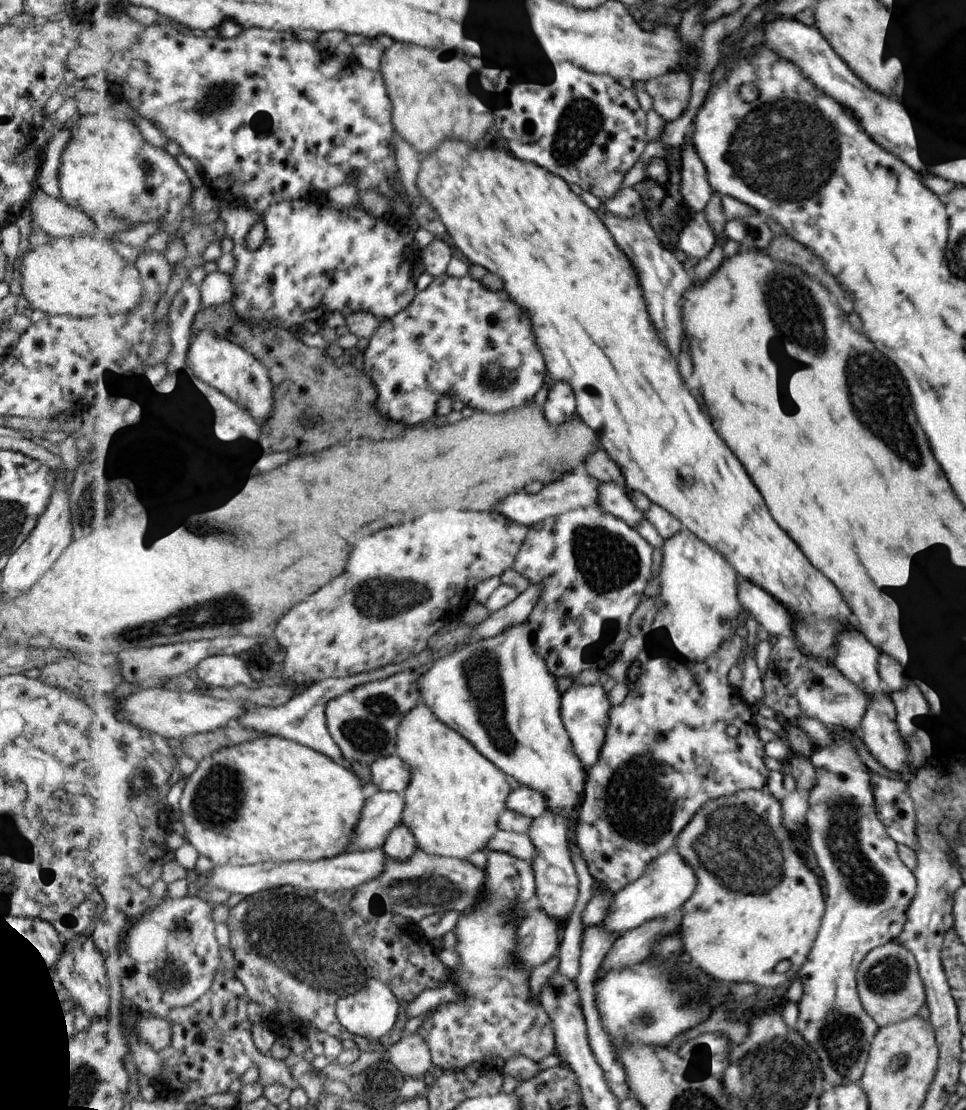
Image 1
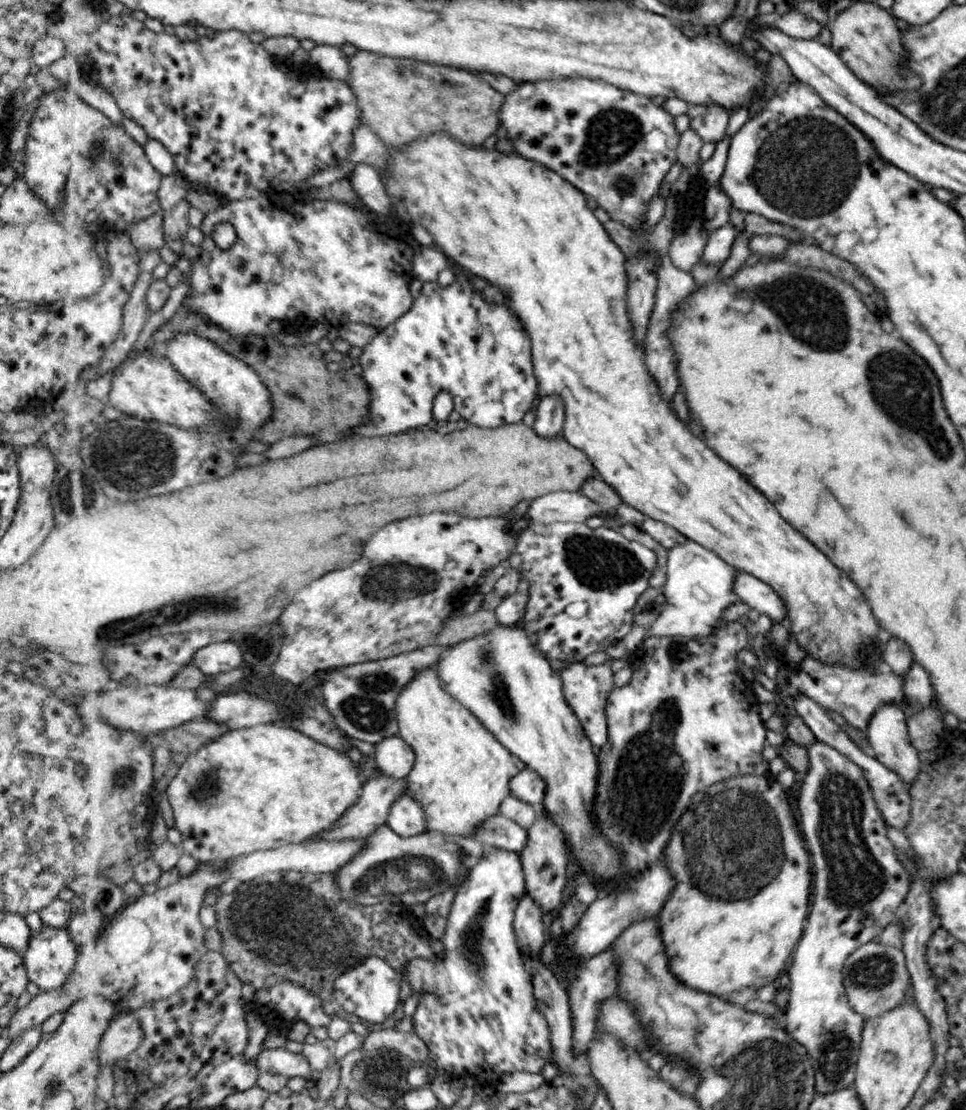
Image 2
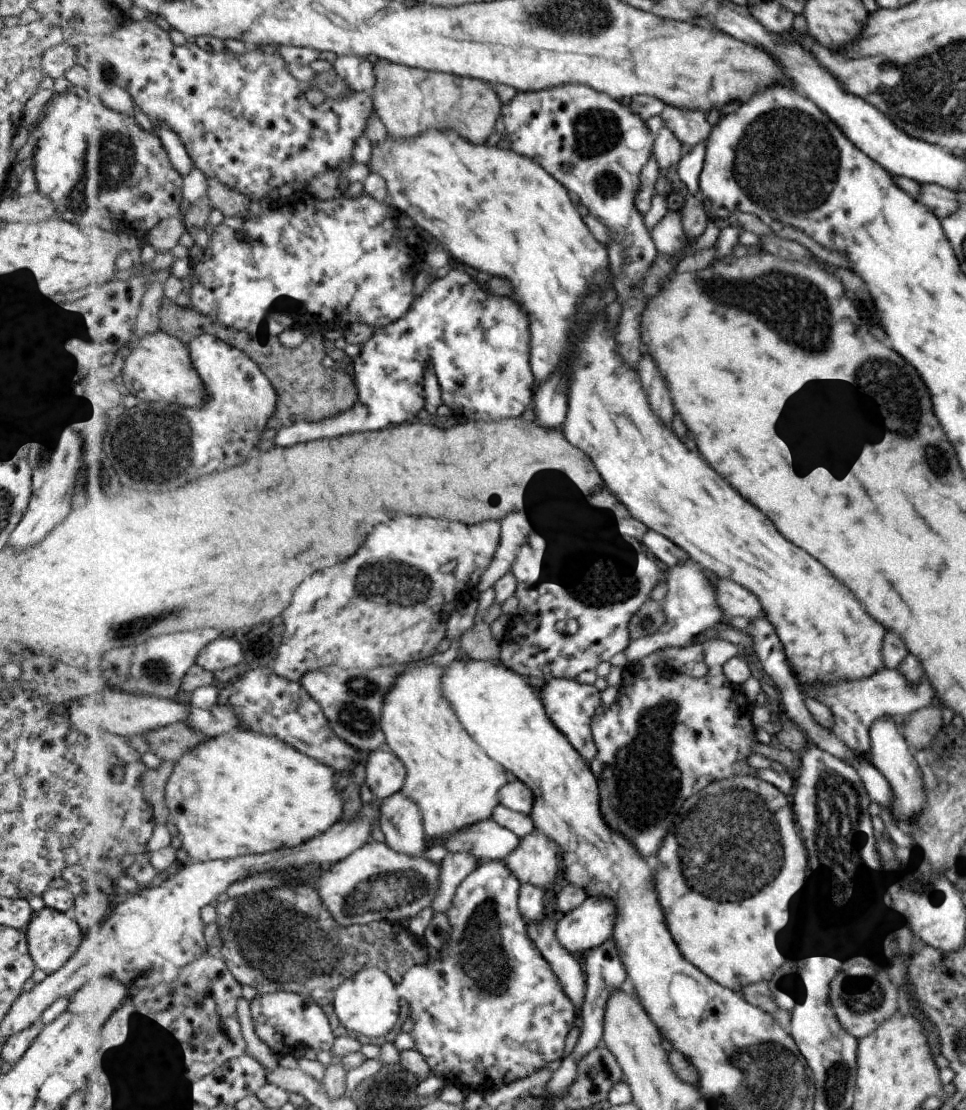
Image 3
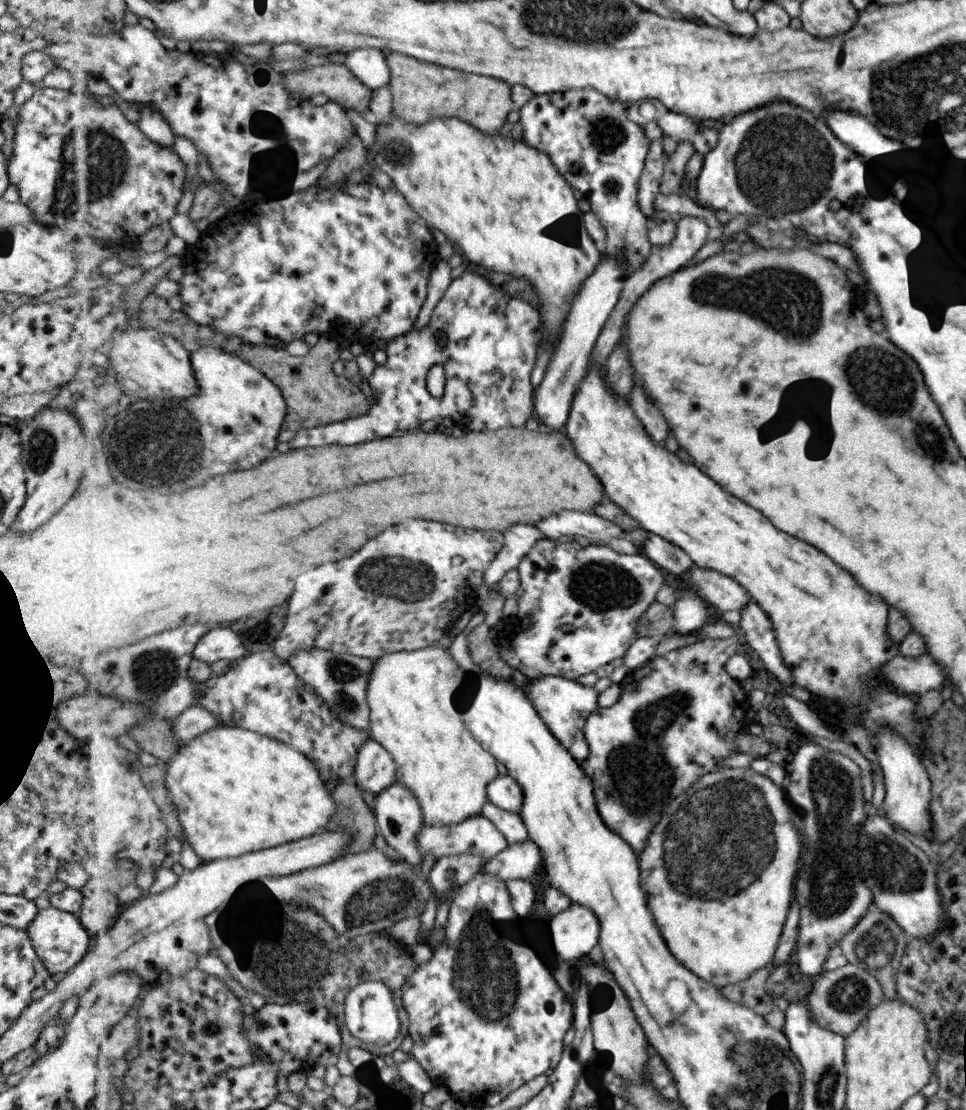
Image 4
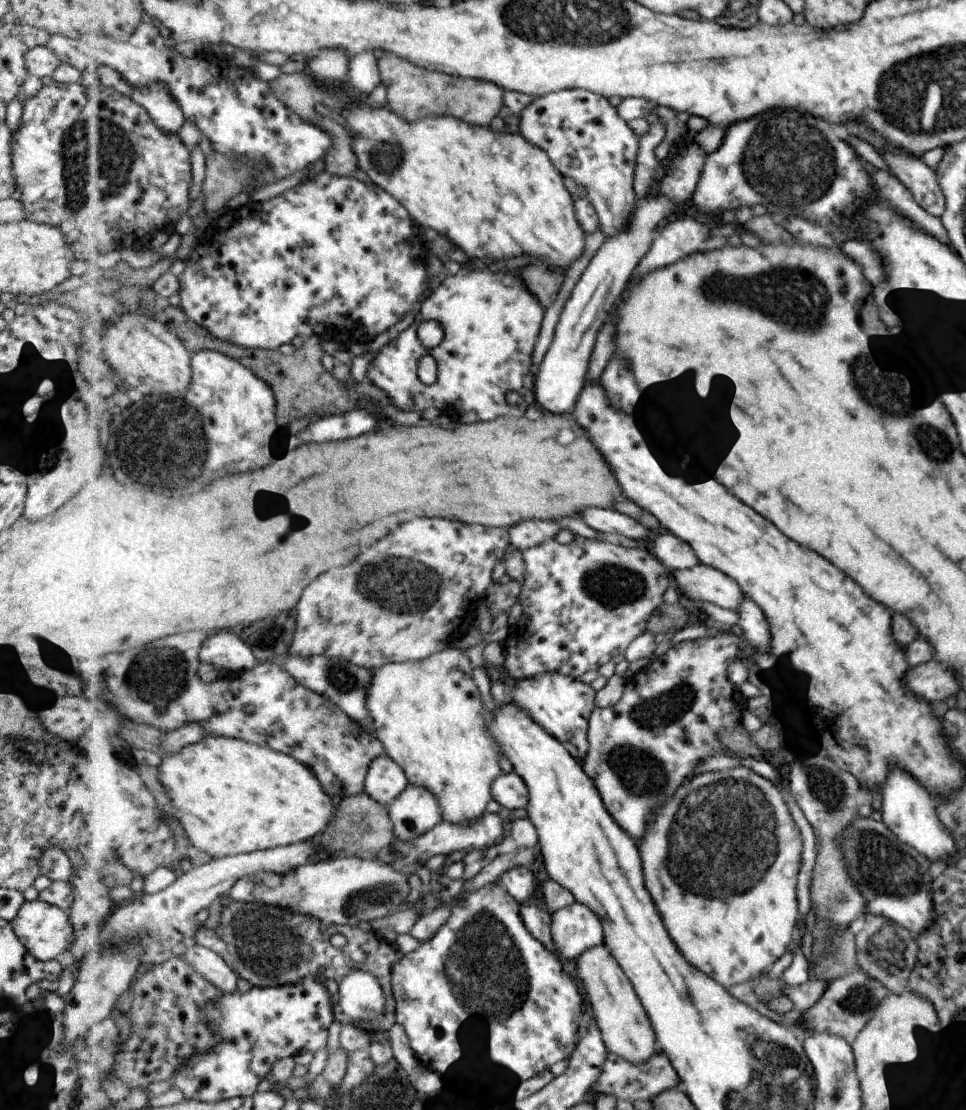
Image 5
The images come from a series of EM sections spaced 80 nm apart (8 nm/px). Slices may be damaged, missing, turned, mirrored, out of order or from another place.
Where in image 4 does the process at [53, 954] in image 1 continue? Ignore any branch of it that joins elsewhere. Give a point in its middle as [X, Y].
[17, 912]

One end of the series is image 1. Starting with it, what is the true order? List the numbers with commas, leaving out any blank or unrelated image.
1, 2, 3, 4, 5

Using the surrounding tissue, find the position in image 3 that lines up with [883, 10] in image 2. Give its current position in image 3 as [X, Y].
[858, 0]

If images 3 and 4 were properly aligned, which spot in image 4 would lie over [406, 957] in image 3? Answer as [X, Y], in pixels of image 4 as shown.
[410, 969]

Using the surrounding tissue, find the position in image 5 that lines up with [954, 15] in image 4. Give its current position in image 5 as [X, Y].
[963, 12]

